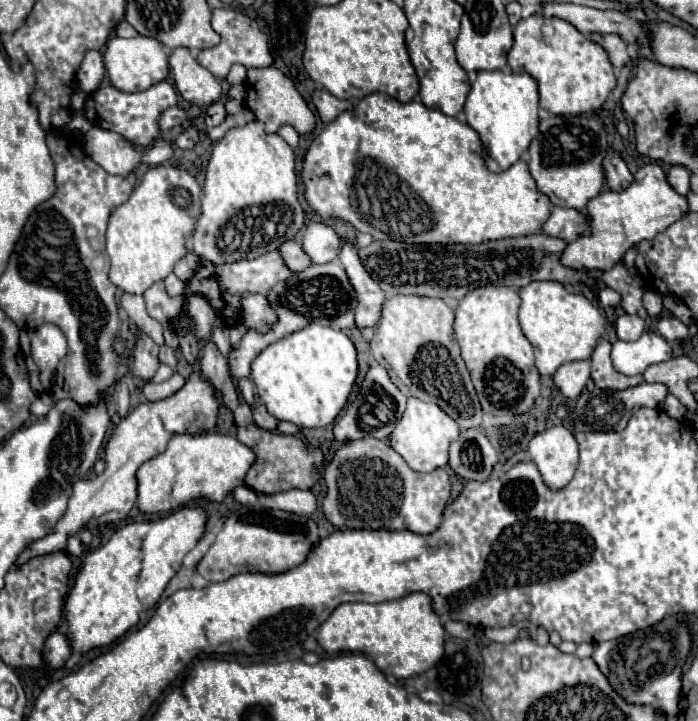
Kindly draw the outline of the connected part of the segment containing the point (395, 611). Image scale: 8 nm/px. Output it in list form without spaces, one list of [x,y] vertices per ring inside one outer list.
[[[413,592],[381,604],[341,604],[319,626],[317,642],[329,654],[361,652],[369,656],[385,676],[409,678],[429,670],[443,656],[445,628],[431,608],[431,598],[423,592]]]

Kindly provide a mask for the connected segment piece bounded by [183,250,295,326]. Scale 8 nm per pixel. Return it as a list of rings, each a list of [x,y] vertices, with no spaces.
[[[279,250],[267,252],[267,256],[259,256],[255,260],[237,260],[235,264],[211,264],[209,260],[201,260],[197,272],[191,276],[191,280],[185,284],[183,294],[189,298],[193,294],[203,296],[209,306],[219,314],[219,318],[233,326],[241,316],[241,298],[243,294],[267,294],[277,282],[283,282],[287,278],[295,276],[285,264],[285,260],[279,256]]]

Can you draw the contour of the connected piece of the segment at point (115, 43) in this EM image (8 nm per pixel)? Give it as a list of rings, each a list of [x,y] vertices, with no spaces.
[[[113,36],[107,42],[107,50],[103,54],[103,62],[107,68],[107,76],[111,84],[123,92],[143,92],[157,82],[163,82],[169,76],[169,56],[155,38],[135,36],[135,38],[121,38]]]

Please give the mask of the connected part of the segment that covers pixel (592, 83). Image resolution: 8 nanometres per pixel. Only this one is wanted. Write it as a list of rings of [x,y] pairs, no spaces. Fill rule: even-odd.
[[[531,16],[513,28],[513,48],[507,62],[513,72],[525,70],[539,84],[539,106],[551,114],[583,114],[605,104],[617,80],[607,52],[561,18]]]

